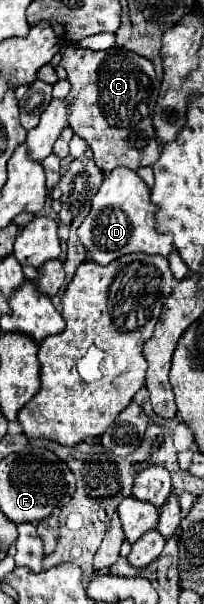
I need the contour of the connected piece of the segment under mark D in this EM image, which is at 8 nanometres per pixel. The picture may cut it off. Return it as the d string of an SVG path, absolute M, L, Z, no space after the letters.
M114 169L104 175L98 193L92 199L92 209L86 221L78 229L80 241L88 249L92 261L98 265L108 265L116 257L128 253L148 253L148 255L168 255L172 251L172 235L162 235L156 231L156 205L150 199L150 187L132 169Z

